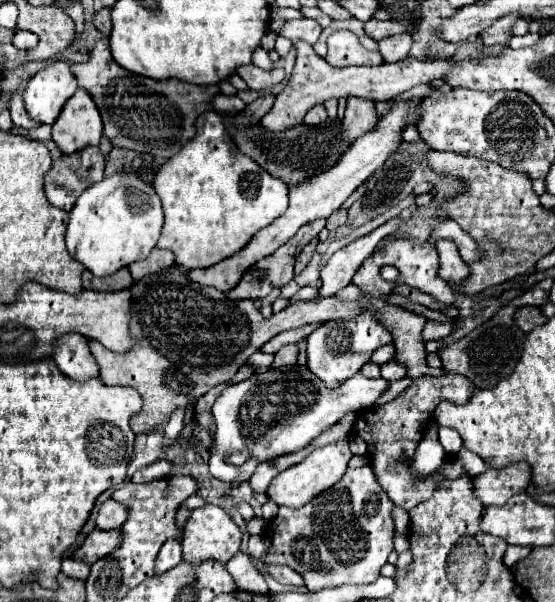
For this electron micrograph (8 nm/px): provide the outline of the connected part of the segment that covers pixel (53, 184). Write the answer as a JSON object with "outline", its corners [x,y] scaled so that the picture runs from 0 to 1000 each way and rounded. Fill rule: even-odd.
{"outline":[[[159,243],[130,259],[112,259],[83,289],[83,329],[119,352],[130,349],[151,312],[187,296],[187,259],[177,243]],[[162,282],[162,306],[159,306]]]}

